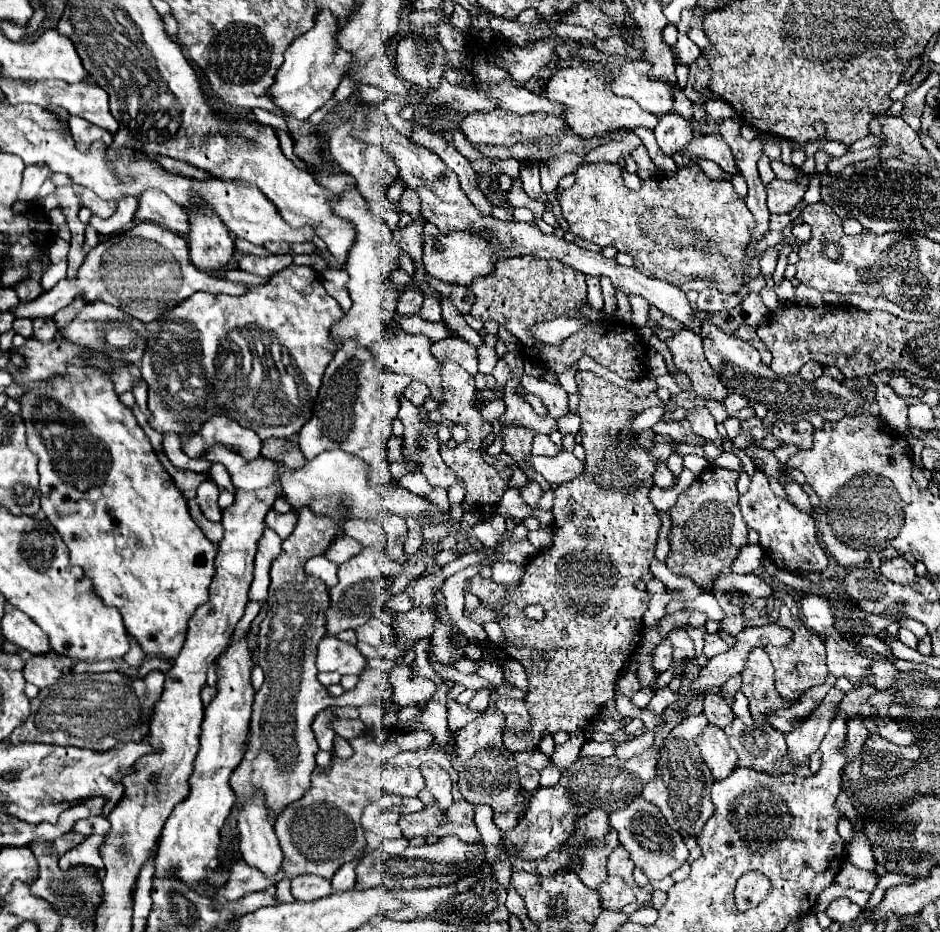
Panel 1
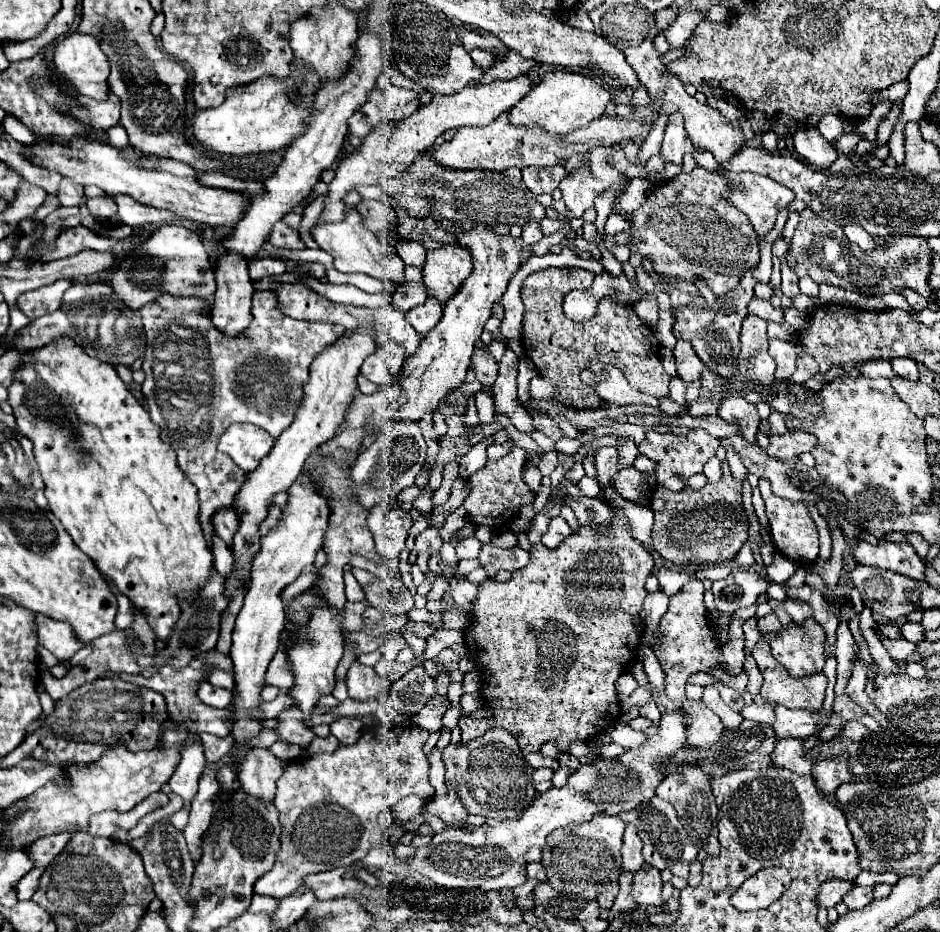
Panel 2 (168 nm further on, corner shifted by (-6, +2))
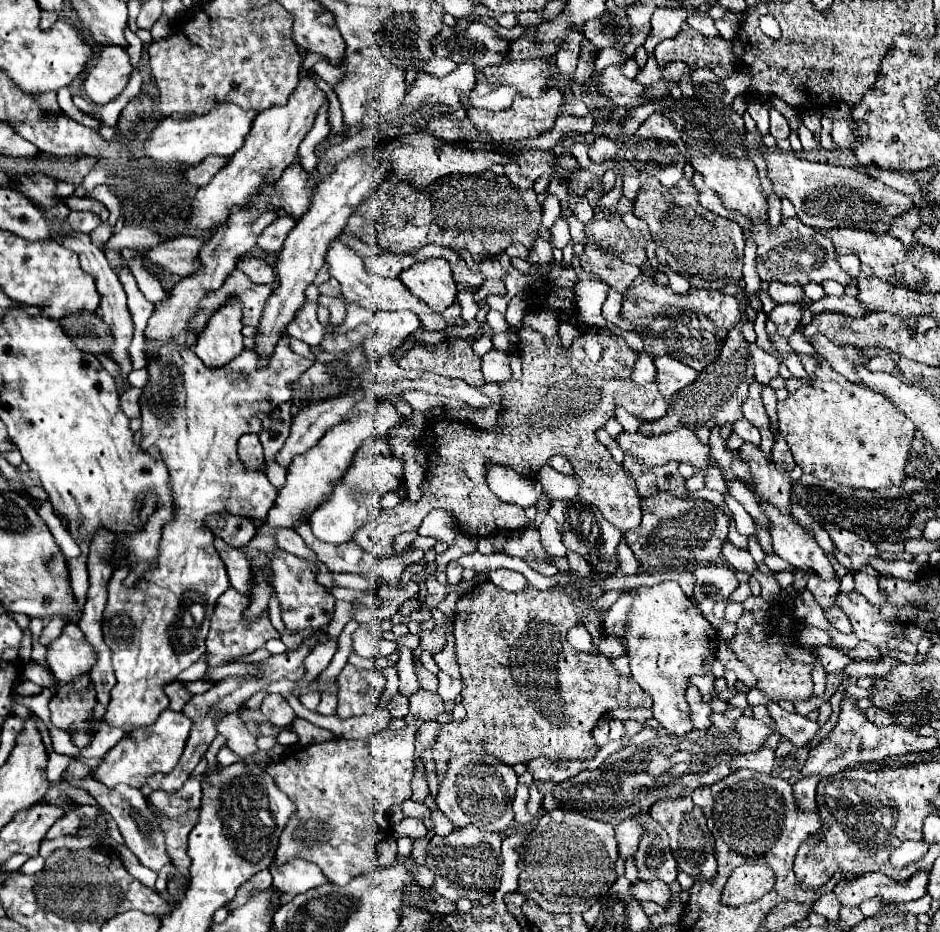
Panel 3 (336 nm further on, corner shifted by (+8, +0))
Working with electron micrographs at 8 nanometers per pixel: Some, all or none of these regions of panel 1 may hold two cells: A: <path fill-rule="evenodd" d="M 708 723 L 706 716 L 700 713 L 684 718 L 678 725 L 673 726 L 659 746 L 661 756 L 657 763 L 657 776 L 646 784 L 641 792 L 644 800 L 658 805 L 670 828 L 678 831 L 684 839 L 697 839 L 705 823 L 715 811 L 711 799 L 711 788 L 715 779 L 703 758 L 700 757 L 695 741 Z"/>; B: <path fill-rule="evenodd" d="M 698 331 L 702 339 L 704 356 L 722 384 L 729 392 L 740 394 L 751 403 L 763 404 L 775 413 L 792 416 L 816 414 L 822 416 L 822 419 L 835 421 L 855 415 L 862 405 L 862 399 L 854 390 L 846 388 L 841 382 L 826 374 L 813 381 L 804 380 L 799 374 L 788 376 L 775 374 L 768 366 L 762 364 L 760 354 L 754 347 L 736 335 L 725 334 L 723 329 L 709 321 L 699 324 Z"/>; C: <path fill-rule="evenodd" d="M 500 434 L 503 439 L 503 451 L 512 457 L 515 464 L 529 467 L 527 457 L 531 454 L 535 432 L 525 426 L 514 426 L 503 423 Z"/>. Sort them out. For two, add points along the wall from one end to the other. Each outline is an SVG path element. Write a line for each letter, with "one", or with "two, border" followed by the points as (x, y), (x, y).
A: one
B: one
C: one

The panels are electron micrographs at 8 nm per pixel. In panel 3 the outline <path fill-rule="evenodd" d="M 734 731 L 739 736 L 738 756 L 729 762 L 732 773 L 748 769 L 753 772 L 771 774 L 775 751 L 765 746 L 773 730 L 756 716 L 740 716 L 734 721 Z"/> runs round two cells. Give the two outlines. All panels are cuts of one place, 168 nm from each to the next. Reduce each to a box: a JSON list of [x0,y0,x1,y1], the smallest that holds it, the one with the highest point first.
[[734,716,773,754],[729,747,775,774]]

